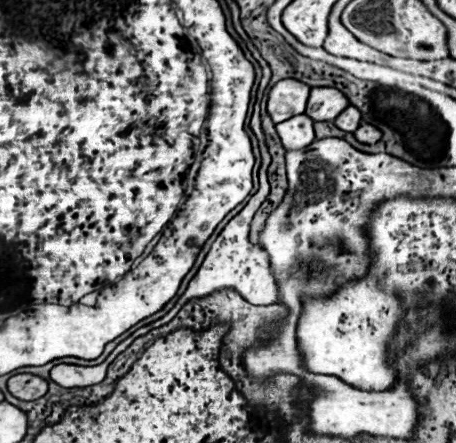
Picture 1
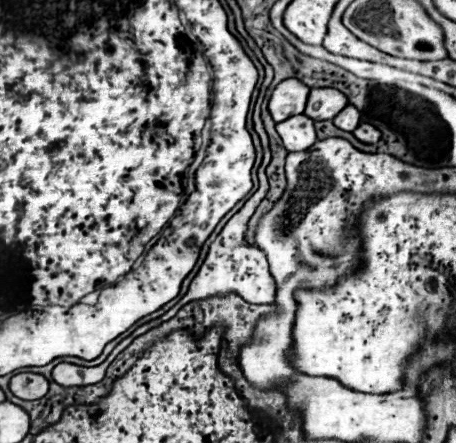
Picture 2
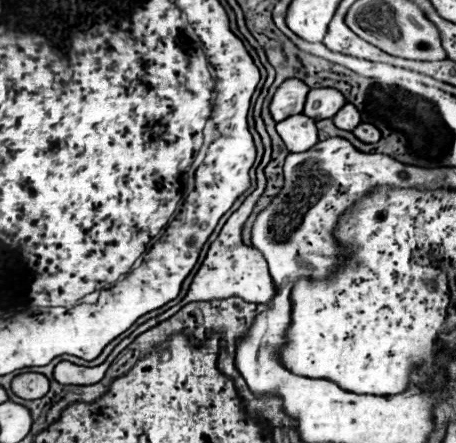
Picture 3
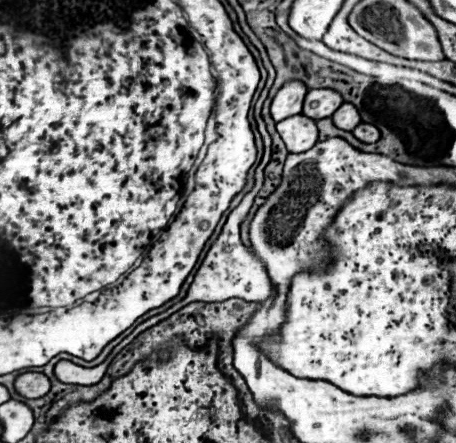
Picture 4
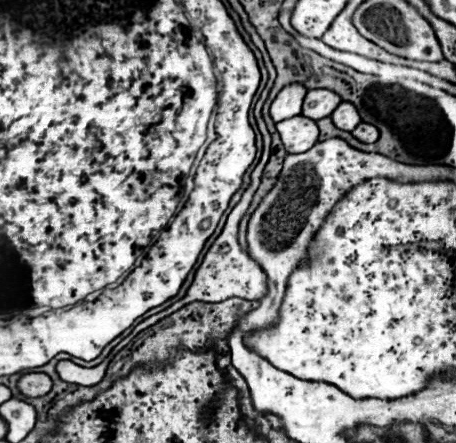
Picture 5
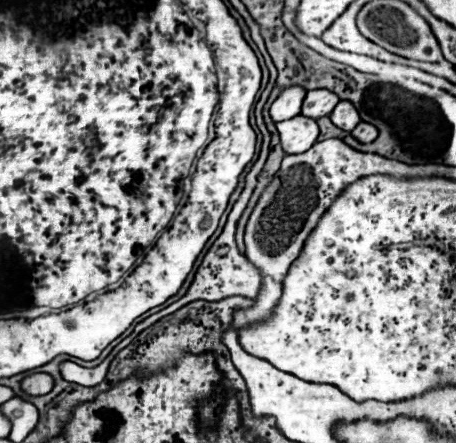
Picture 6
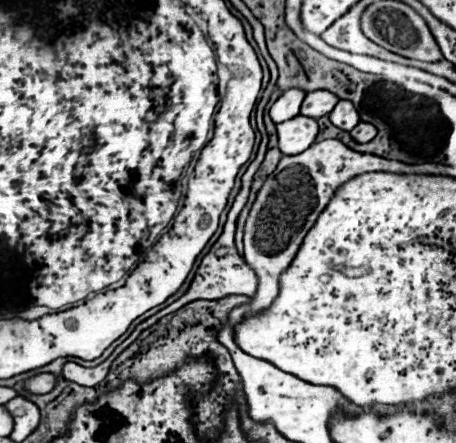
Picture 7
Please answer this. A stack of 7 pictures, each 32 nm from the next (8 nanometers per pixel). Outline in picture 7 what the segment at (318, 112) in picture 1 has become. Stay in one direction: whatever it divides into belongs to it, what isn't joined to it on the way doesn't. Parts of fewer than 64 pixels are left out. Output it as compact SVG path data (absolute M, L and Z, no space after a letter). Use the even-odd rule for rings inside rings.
M310 92L302 102L300 114L308 118L322 118L332 112L336 102L338 102L338 96L334 96L332 92Z

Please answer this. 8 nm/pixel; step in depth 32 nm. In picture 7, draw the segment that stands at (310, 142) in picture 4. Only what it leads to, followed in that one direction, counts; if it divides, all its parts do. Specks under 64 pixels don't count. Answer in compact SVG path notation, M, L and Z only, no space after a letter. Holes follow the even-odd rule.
M306 116L286 120L282 124L276 124L276 128L278 128L278 148L284 156L304 152L314 144L314 138L318 134L316 120L306 120Z

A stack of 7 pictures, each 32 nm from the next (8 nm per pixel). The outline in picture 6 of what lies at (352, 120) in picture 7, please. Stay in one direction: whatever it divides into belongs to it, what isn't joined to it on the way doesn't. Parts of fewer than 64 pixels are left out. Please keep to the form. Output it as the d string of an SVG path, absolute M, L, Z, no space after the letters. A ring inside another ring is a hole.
M346 100L338 102L338 108L334 108L334 112L330 114L330 120L334 122L334 126L338 126L346 132L352 132L360 124L360 116L358 116L356 108Z

